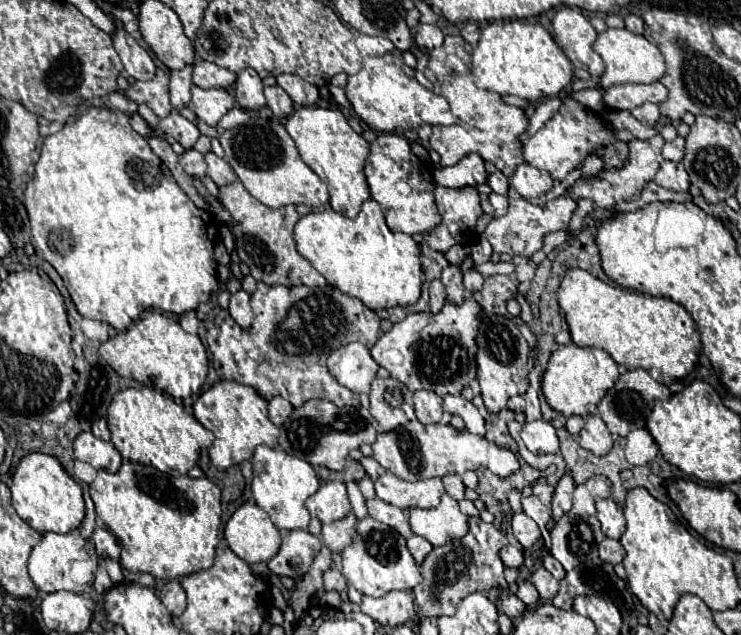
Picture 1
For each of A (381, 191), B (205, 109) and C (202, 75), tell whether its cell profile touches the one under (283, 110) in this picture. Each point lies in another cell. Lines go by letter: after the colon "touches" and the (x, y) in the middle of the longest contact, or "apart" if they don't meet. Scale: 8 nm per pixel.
A: apart
B: apart
C: apart

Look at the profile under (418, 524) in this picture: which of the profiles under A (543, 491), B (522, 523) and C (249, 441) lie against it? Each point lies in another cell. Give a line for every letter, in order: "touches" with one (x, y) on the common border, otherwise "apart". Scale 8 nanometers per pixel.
A: apart
B: apart
C: apart

